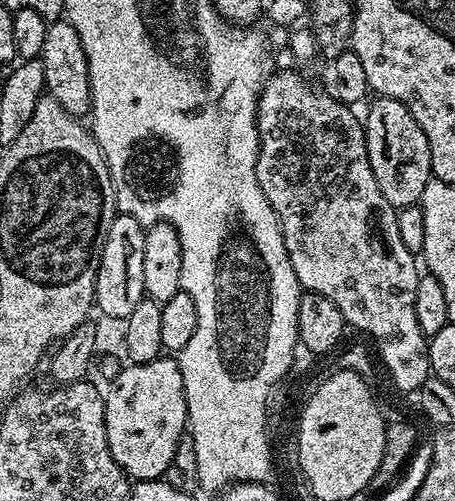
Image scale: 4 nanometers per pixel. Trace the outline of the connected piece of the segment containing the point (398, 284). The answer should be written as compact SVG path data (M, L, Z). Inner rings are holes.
M285 70L282 74L274 73L269 81L261 88L261 96L257 100L257 134L261 138L261 147L257 153L257 179L259 188L263 188L263 196L267 196L267 204L275 208L277 222L283 232L283 244L287 244L287 256L291 268L295 268L295 276L299 280L302 291L327 296L339 312L343 312L346 323L357 330L362 330L369 338L377 341L377 350L381 353L381 362L389 373L389 378L402 390L412 395L423 384L423 380L431 377L429 369L429 343L427 336L419 328L419 320L415 320L415 288L419 277L419 262L409 251L407 244L403 244L403 236L399 232L397 210L383 200L383 192L379 192L379 184L375 184L375 172L371 172L371 160L367 156L367 140L365 127L360 117L356 118L348 105L337 102L325 91L313 87L301 74L293 70Z

